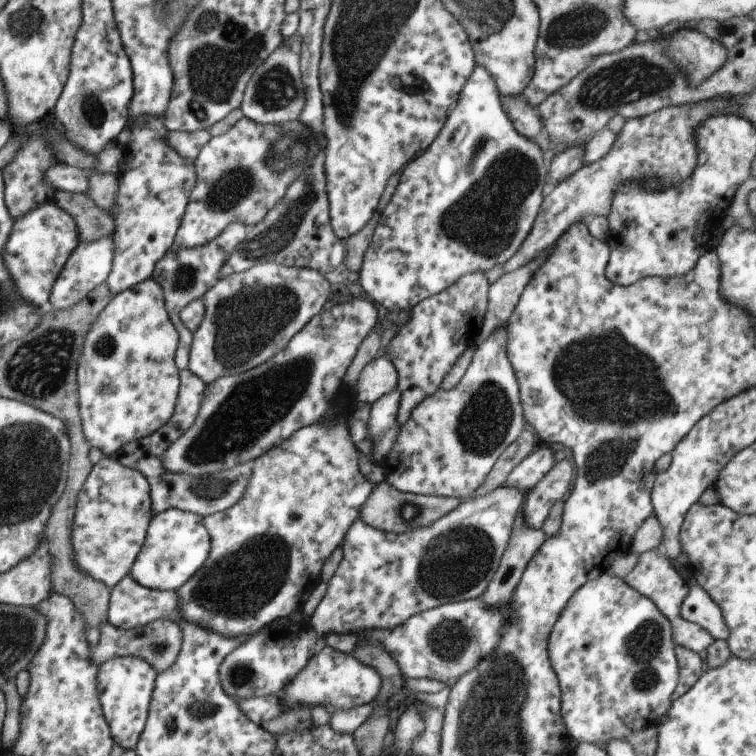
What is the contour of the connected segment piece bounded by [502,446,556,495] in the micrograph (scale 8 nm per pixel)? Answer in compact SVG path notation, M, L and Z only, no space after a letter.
M540 446L538 450L534 450L530 456L510 472L510 476L506 478L506 482L502 486L524 490L526 495L555 466L555 449L556 447Z

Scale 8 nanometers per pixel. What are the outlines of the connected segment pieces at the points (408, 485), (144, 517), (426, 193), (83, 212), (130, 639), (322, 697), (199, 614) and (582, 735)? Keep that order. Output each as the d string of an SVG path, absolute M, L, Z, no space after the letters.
M508 324L504 328L498 328L496 332L492 332L490 336L486 338L480 344L476 344L475 354L472 362L470 362L470 367L467 372L462 376L462 379L452 390L442 390L440 388L433 396L427 397L413 412L410 419L401 426L397 440L395 441L392 450L390 451L387 459L385 460L382 467L384 468L385 481L387 481L393 488L400 491L405 491L406 493L415 493L416 495L433 495L444 496L447 498L458 498L458 499L470 499L474 497L474 492L484 483L486 476L492 471L496 460L502 456L506 451L506 448L518 439L518 436L522 434L523 430L526 428L526 423L524 419L519 386L517 382L516 374L512 369L512 364L508 360L508 354L506 354L506 346L508 346Z
M105 457L93 466L77 500L72 530L73 560L85 576L96 578L113 590L140 557L153 518L152 490L148 478L136 469Z
M479 65L474 68L470 79L462 88L458 102L450 110L448 120L442 126L442 130L440 130L436 140L430 144L430 147L425 152L422 152L421 155L406 164L399 175L400 182L398 182L396 192L388 202L388 206L382 210L380 222L378 222L378 226L374 230L372 241L364 254L362 266L360 266L360 272L358 272L360 286L362 286L364 292L372 298L374 304L380 309L387 309L388 312L400 313L401 311L412 310L420 302L430 296L434 296L434 294L438 294L438 292L442 292L444 288L448 288L450 284L454 284L458 278L468 274L468 272L485 272L498 266L498 264L506 264L518 252L518 248L522 248L522 244L524 244L526 236L529 236L530 230L534 226L534 222L536 222L536 216L538 216L538 212L540 212L540 208L545 201L545 198L542 197L542 191L547 184L547 171L544 166L543 152L532 140L528 140L528 138L516 132L512 122L508 119L502 97L498 93L490 72L484 66Z
M58 191L53 200L60 208L66 208L65 212L74 212L74 216L78 216L80 240L96 240L115 231L114 220L98 208L87 193Z
M158 619L156 622L133 629L125 629L113 626L106 620L101 624L101 638L95 649L91 649L91 660L98 666L102 666L108 660L117 657L136 656L148 662L157 673L167 671L175 662L180 653L183 633L175 621L169 619Z
M320 644L306 667L277 696L288 711L323 706L332 715L334 711L370 705L378 697L381 685L382 680L376 669L364 665L354 656Z
M334 419L331 423L317 423L303 427L294 432L289 439L262 454L253 461L252 475L250 476L247 491L236 505L226 511L206 516L203 524L211 539L211 550L205 564L180 589L178 595L182 600L181 616L188 623L209 629L222 637L242 639L256 634L273 621L289 616L295 611L301 611L313 589L321 581L321 571L325 561L341 546L350 526L359 518L363 505L367 503L368 496L375 488L359 470L360 452L352 443L347 422L344 419Z
M607 572L584 584L558 618L550 634L550 664L558 674L561 716L571 739L602 745L656 727L668 714L679 682L670 620L646 596Z

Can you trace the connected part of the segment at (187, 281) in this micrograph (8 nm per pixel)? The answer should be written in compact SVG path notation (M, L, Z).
M234 222L220 236L210 240L208 244L198 246L198 248L186 248L180 252L170 250L156 264L156 273L151 279L160 284L163 289L168 317L179 335L179 344L175 353L175 364L179 370L188 369L189 353L193 340L193 333L185 328L185 324L180 318L181 312L190 302L202 299L204 294L218 282L218 279L221 278L218 274L222 272L230 253L237 250L245 242L247 230L248 228L242 222Z

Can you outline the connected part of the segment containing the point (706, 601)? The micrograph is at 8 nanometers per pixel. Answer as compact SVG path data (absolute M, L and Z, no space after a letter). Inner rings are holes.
M690 583L688 594L680 606L680 616L690 623L704 628L715 640L728 641L730 630L718 604L708 596L702 586Z

